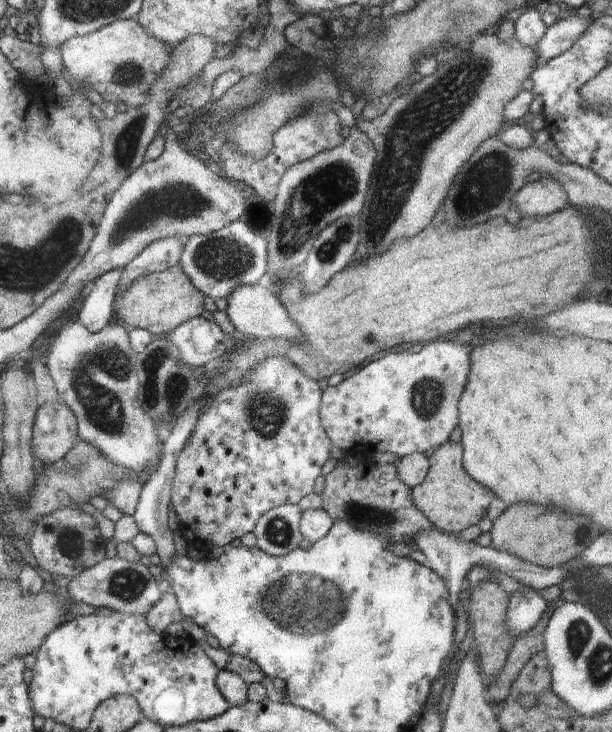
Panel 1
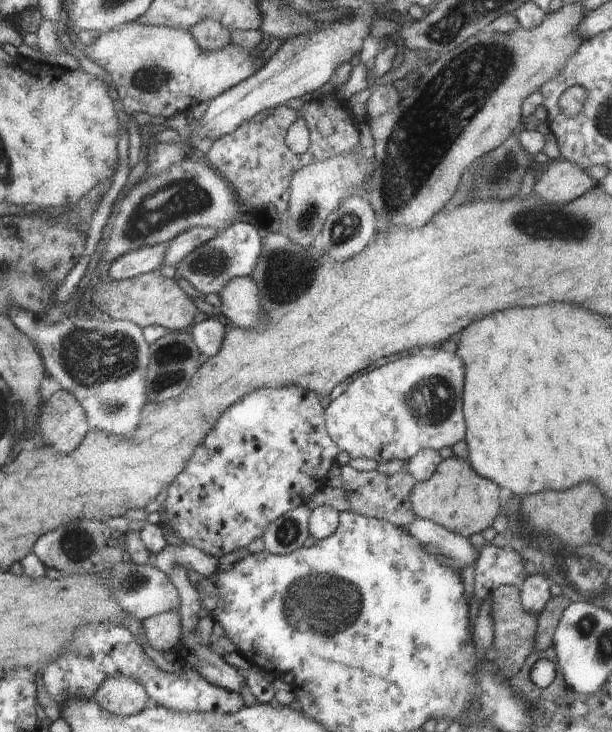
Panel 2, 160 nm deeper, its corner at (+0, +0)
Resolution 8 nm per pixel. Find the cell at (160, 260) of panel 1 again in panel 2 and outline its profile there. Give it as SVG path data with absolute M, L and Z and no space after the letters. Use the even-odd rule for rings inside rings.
M196 227L179 233L179 235L172 240L171 245L165 254L163 266L174 266L174 264L179 260L182 260L192 249L197 249L201 244L218 236L222 231L222 229Z

